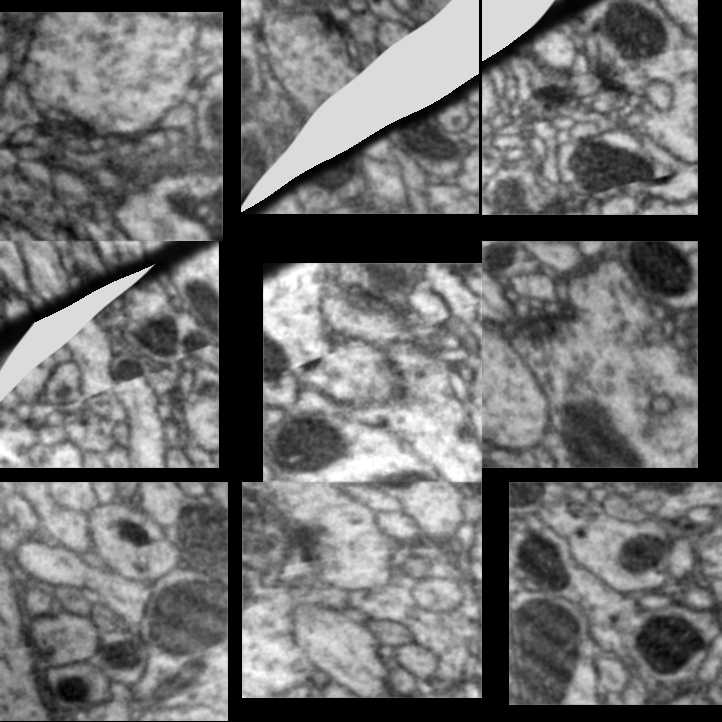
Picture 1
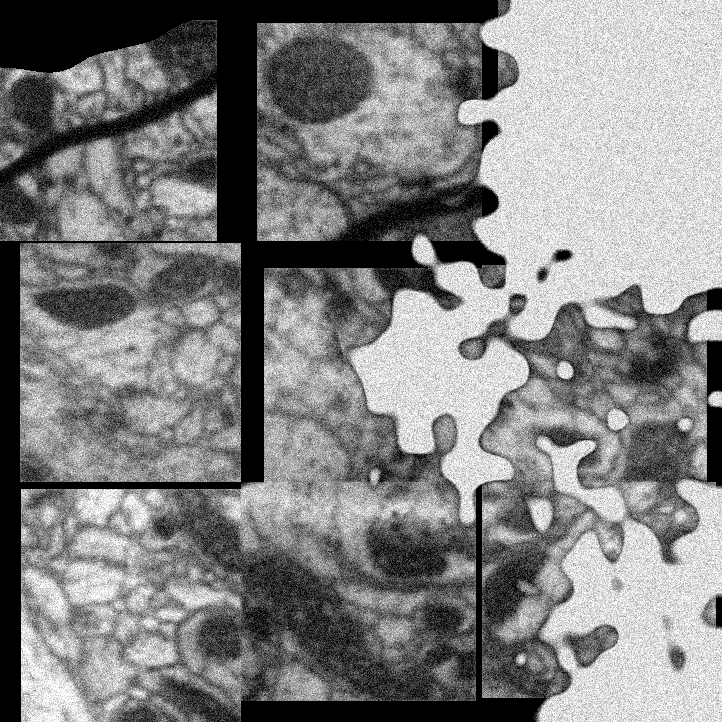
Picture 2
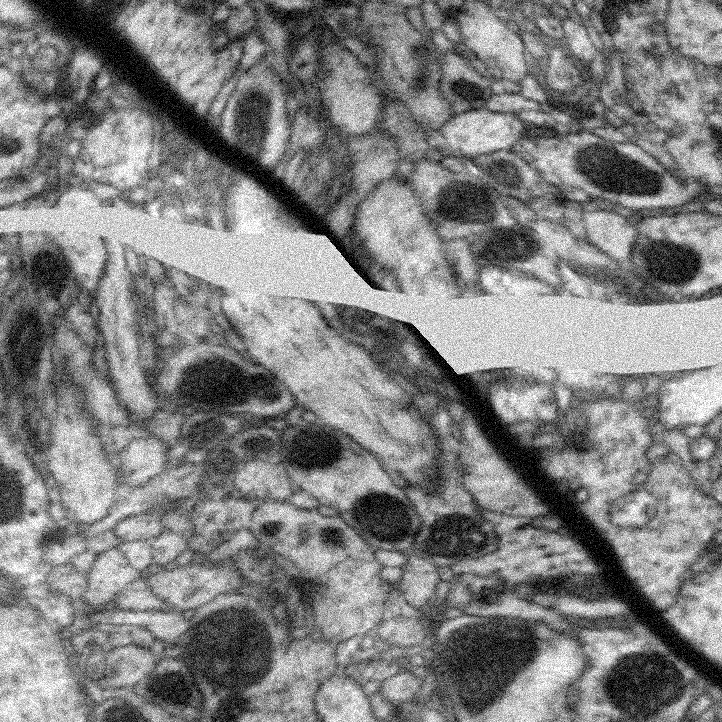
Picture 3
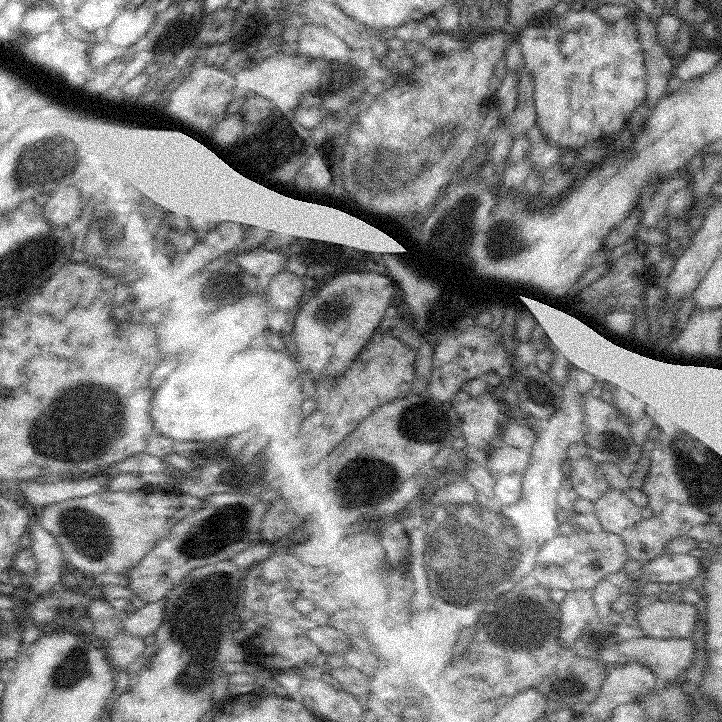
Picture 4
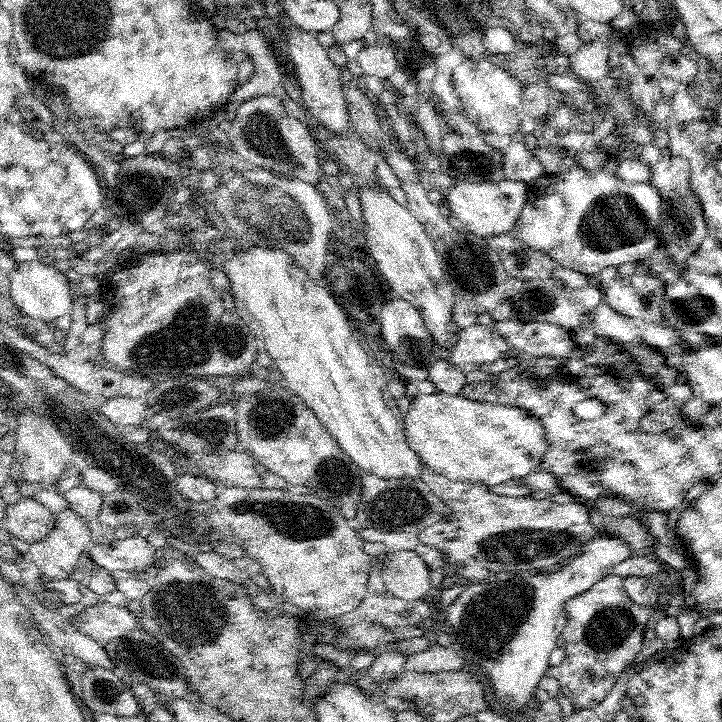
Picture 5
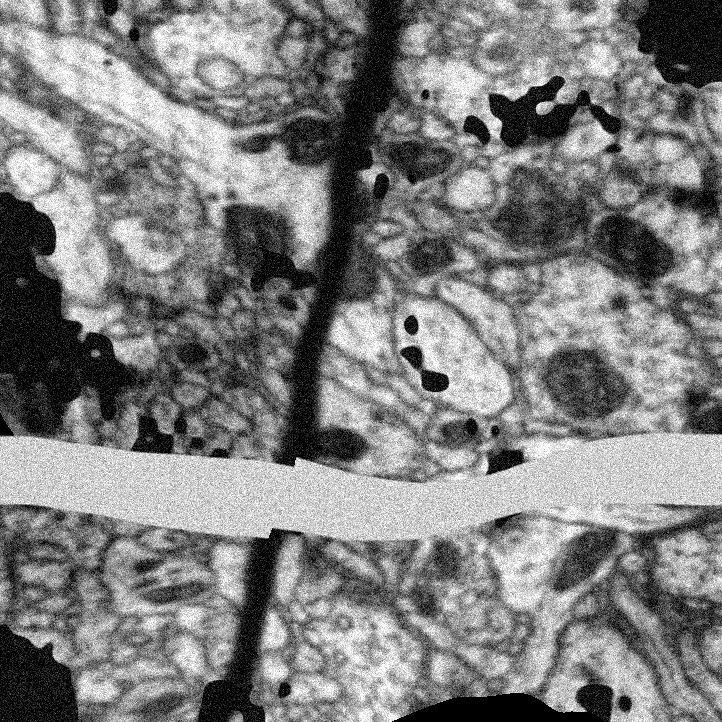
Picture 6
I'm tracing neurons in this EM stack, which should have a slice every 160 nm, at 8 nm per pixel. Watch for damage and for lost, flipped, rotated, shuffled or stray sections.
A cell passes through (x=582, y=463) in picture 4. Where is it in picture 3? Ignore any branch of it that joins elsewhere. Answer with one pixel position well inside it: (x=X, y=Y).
(x=143, y=526)

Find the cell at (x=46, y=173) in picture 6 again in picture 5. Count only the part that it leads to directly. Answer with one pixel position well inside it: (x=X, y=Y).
(x=44, y=294)

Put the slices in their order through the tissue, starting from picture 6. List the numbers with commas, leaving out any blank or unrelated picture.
6, 4, 1, 3, 5, 2

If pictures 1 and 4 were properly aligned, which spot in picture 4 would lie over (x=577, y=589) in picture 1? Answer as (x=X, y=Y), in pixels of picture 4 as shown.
(x=168, y=559)

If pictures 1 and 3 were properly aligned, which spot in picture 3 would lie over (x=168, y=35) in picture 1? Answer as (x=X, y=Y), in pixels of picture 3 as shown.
(x=215, y=23)

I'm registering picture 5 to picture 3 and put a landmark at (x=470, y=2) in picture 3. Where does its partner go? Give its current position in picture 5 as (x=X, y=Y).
(x=457, y=60)

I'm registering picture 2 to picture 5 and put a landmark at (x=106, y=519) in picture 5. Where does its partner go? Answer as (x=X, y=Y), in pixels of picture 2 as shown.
(x=152, y=537)

